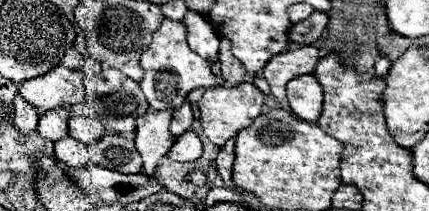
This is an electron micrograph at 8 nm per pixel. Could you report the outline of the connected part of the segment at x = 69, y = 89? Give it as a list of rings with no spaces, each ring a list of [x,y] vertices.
[[[63,64],[55,66],[39,78],[31,78],[19,86],[19,94],[27,98],[29,104],[37,108],[39,114],[65,106],[65,102],[83,102],[85,100],[85,74],[81,70],[71,70]]]

